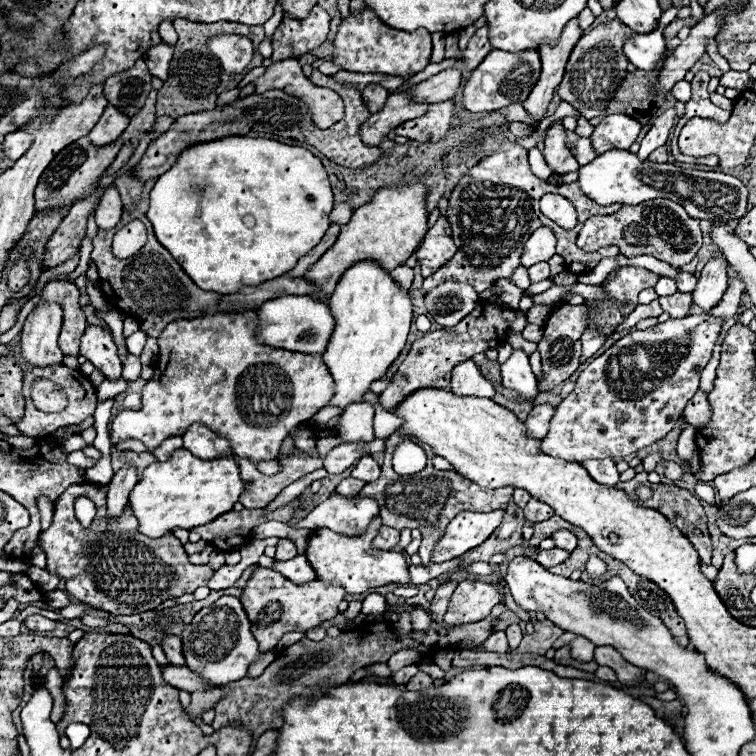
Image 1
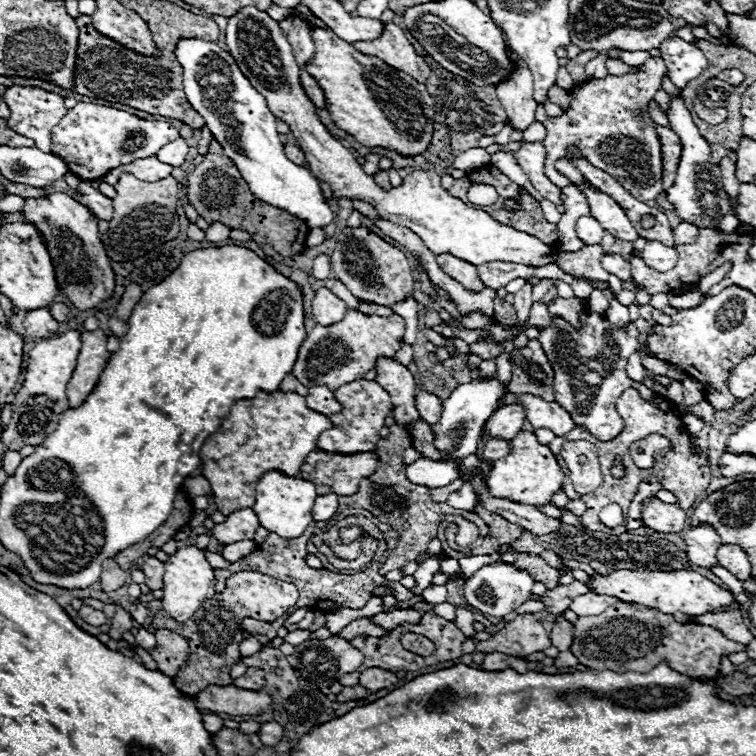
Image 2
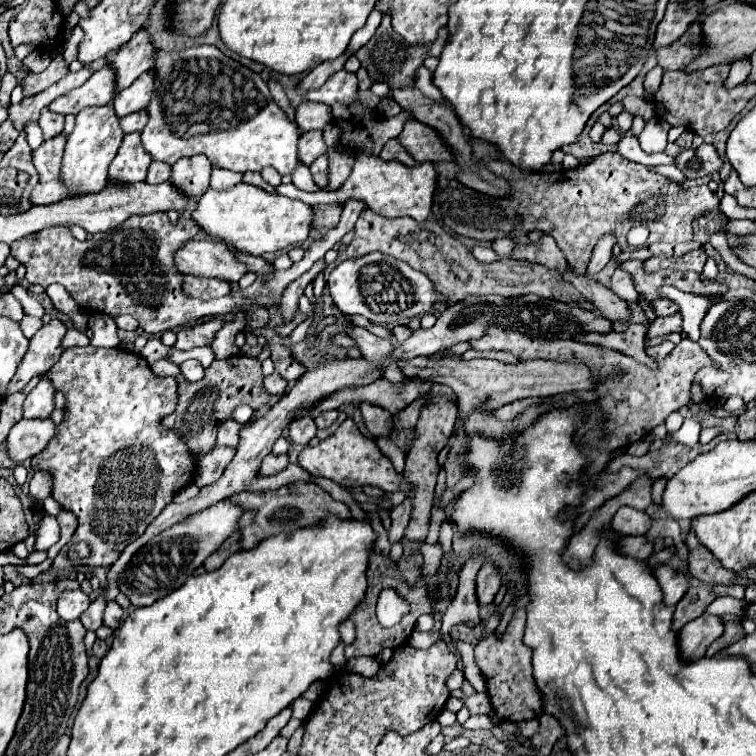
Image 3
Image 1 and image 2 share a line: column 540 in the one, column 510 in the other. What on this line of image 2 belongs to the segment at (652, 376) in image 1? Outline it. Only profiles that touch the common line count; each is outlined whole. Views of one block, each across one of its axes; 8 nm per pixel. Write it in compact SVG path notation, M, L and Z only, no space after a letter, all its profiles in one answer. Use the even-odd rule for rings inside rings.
M490 438L490 440L486 442L484 456L486 456L488 460L492 460L492 462L494 462L496 458L502 458L502 456L510 454L510 450L512 450L510 440L506 440L506 438Z

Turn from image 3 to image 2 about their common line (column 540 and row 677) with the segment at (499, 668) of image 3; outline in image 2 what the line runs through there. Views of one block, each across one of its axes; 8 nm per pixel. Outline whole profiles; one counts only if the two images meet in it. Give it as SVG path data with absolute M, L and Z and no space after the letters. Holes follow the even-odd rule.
M616 602L614 606L606 608L598 616L580 616L574 622L574 642L570 646L570 652L578 658L580 664L592 670L612 670L612 672L648 672L652 670L660 660L668 660L668 664L678 670L680 674L692 676L692 678L716 678L716 672L720 668L720 656L730 652L746 650L744 644L734 642L726 638L720 630L706 626L706 624L680 624L670 614L662 614L654 608L642 606L642 604L630 604L630 602Z

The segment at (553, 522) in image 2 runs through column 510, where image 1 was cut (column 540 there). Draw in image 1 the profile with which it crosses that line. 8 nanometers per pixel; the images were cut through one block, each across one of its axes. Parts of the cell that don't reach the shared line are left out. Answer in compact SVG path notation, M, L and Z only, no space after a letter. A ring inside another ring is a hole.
M530 498L530 502L524 508L524 514L526 514L526 520L528 522L538 524L538 522L544 522L544 520L552 518L554 516L554 510L550 506L546 506L544 502L538 502L536 498Z

